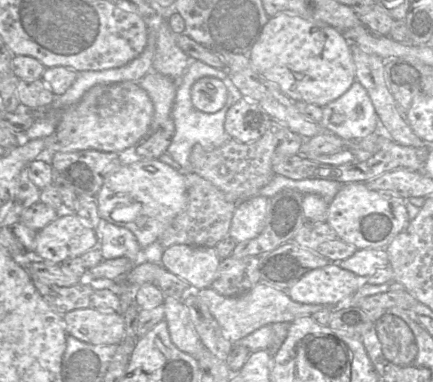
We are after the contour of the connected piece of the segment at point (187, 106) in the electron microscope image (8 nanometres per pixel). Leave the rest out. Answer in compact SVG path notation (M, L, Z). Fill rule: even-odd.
M191 61L186 72L178 81L176 97L171 113L175 124L175 135L168 147L167 154L181 165L185 173L194 173L190 163L190 154L194 145L200 144L203 147L217 148L231 139L224 128L226 113L230 107L223 107L215 113L205 113L196 109L191 100L192 86L197 80L203 77L213 77L222 80L226 85L226 76L224 71L218 70L204 62Z

